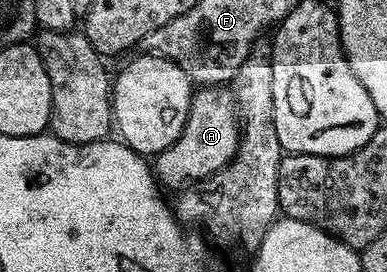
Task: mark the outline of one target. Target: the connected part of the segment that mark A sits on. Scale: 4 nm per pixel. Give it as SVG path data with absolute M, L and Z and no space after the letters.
M202 86L190 100L190 113L180 138L153 157L152 171L163 189L181 189L189 176L205 178L226 167L233 160L237 149L238 111L234 108L234 97L225 87Z

